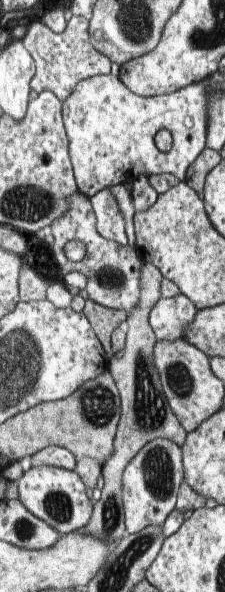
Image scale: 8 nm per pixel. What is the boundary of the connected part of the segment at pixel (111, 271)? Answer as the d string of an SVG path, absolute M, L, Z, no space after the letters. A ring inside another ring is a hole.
M76 191L70 197L70 205L66 213L50 226L54 237L52 256L64 276L70 272L78 272L86 277L85 289L92 301L107 308L132 311L138 305L140 297L140 268L143 264L141 257L131 244L123 246L106 239L98 231L96 222L90 198ZM74 239L84 242L86 246L86 254L78 262L69 260L64 253L64 245Z

